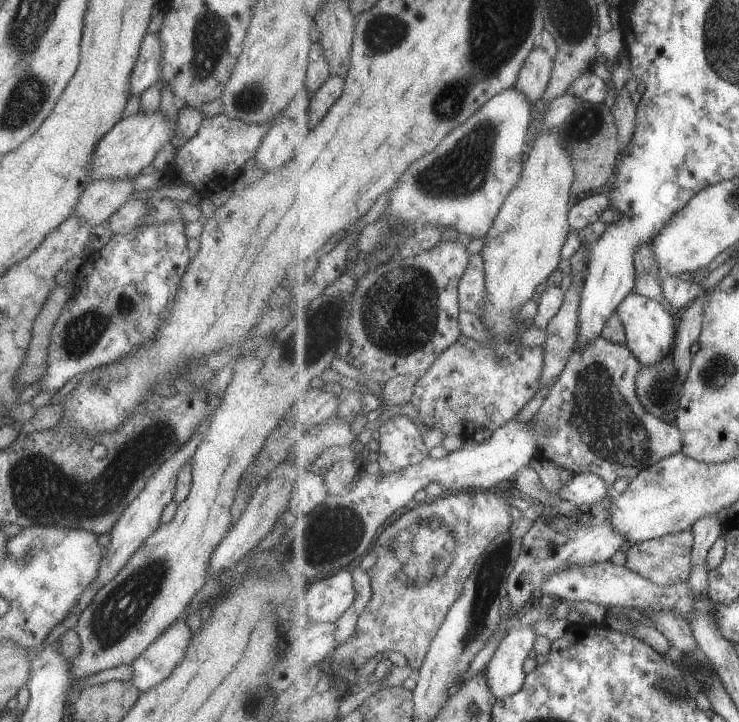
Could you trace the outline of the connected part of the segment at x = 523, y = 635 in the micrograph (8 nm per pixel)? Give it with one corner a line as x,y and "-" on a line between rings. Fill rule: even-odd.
534,622
527,626
512,626
484,666
487,684
498,699
513,696
523,688
528,675
523,664
535,646
535,638

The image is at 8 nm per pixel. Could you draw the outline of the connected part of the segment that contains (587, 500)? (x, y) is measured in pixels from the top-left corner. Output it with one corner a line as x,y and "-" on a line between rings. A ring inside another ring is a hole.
581,473
575,475
559,492
559,499
572,502
577,506
593,506
612,496
613,488
608,486
599,474

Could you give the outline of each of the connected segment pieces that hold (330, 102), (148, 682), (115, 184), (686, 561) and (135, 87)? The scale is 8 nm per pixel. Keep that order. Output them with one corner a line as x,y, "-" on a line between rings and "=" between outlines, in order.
337,74
329,75
328,79
320,88
314,91
309,106
309,127
313,130
326,118
335,106
335,103
346,87
346,78
337,76
=
178,619
173,622
163,634
157,638
139,655
133,662
131,662
131,676
130,683
137,688
139,694
147,692
149,688
157,686
157,682
165,680
165,677
171,674
172,668
175,668
177,662
181,662
181,658
185,656
185,648
189,644
191,638
191,630
187,627
183,619
=
133,179
91,181
79,194
71,216
85,220
89,226
103,224
133,194
=
689,528
643,544
632,545
626,552
627,568
659,585
673,585
689,580
693,570
694,531
=
156,33
146,34
141,40
135,66
129,74
129,96
139,96
159,80
161,46

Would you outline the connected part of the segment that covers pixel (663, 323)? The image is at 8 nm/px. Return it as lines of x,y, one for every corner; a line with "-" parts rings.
631,292
618,306
617,314
622,318
626,326
626,335
629,348
637,356
642,366
653,366
659,364
663,358
667,358
674,350
677,328
673,322
672,314
661,304
661,300
647,298
639,292

